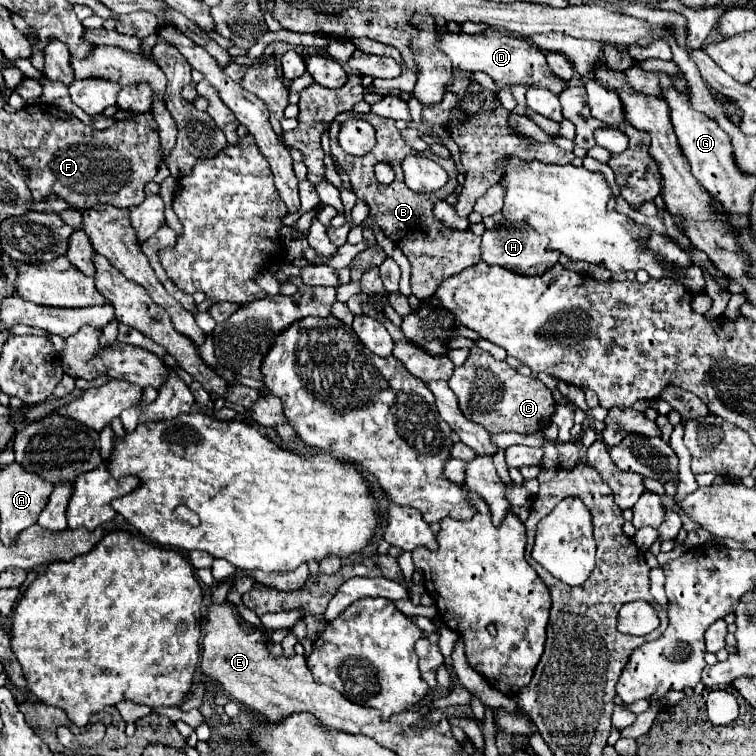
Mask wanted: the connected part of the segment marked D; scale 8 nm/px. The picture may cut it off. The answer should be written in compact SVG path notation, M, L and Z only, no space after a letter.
M484 30L478 34L464 34L464 32L442 32L440 38L436 40L436 48L440 52L444 52L452 66L460 72L476 72L482 70L486 72L496 84L500 86L534 86L534 88L548 88L554 94L560 94L562 90L568 88L568 84L564 80L558 80L548 68L546 68L546 56L544 52L540 52L538 48L534 48L532 44L514 38L514 36L506 36L502 32L492 32L492 30Z

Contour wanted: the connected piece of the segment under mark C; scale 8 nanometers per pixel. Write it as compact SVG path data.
M478 346L470 348L468 360L454 370L448 384L458 396L462 414L484 426L490 434L540 432L546 428L546 424L550 424L556 410L556 400L552 398L552 392L538 378L518 374L506 362L496 362L488 352Z

